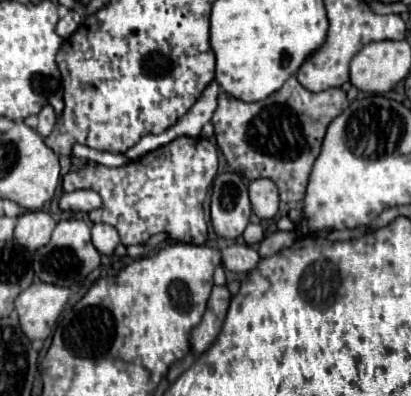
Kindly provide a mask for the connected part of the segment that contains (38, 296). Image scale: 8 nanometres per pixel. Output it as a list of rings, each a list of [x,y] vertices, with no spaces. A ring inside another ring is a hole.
[[[34,281],[26,291],[22,291],[16,297],[16,311],[24,335],[28,335],[32,341],[44,341],[52,333],[70,293],[72,289],[46,285],[40,281]]]

